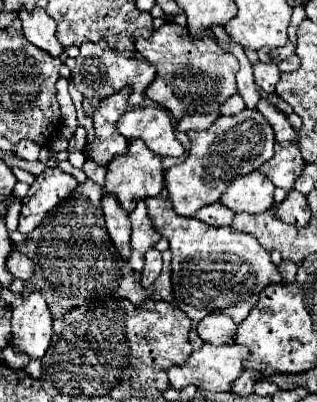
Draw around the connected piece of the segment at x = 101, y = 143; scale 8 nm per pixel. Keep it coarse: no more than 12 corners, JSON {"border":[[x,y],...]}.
{"border":[[125,88],[107,96],[91,120],[95,140],[85,154],[99,166],[123,154],[127,138],[115,128],[129,110]]}

